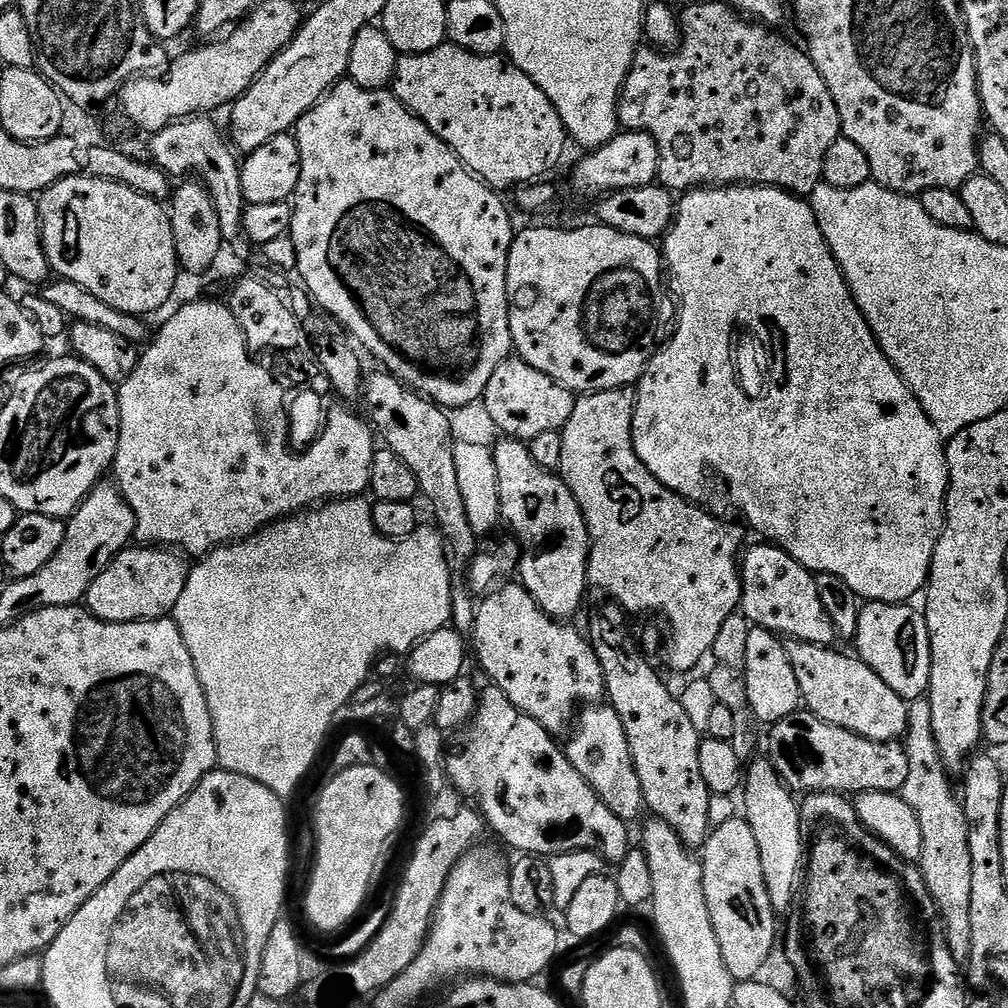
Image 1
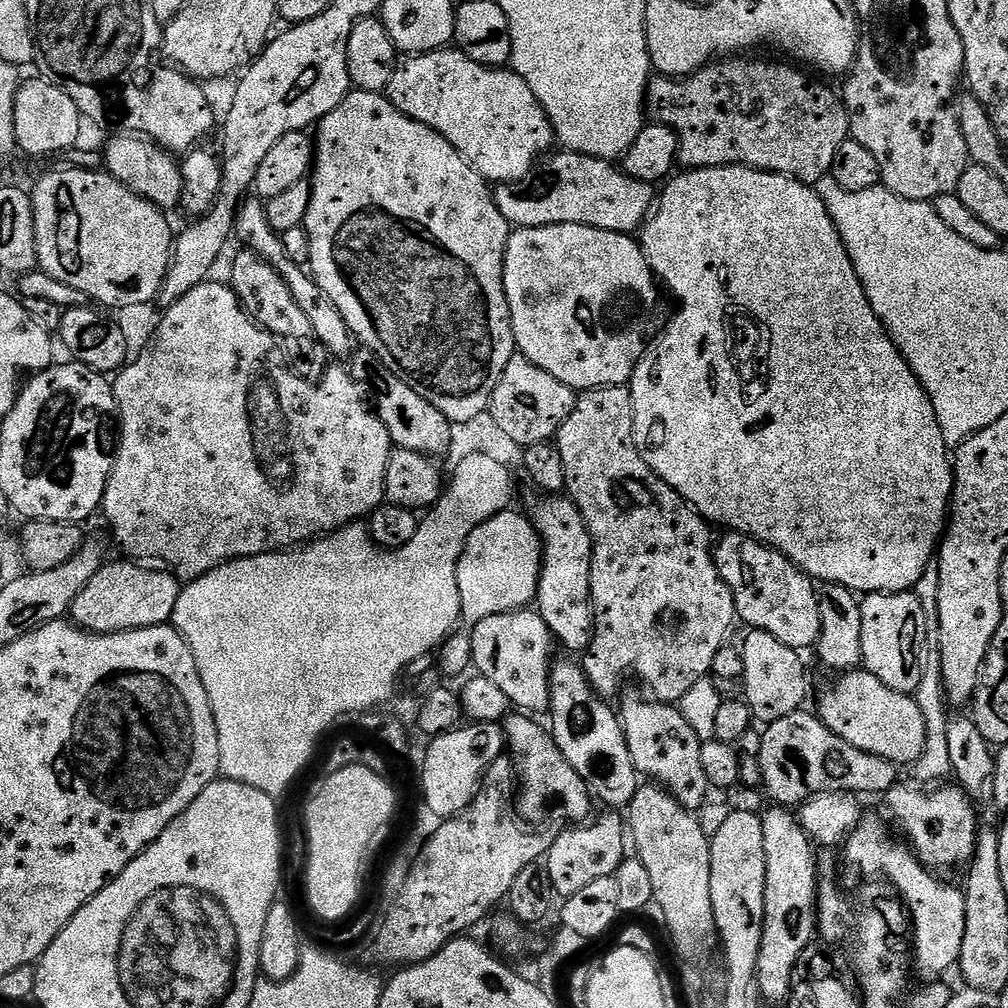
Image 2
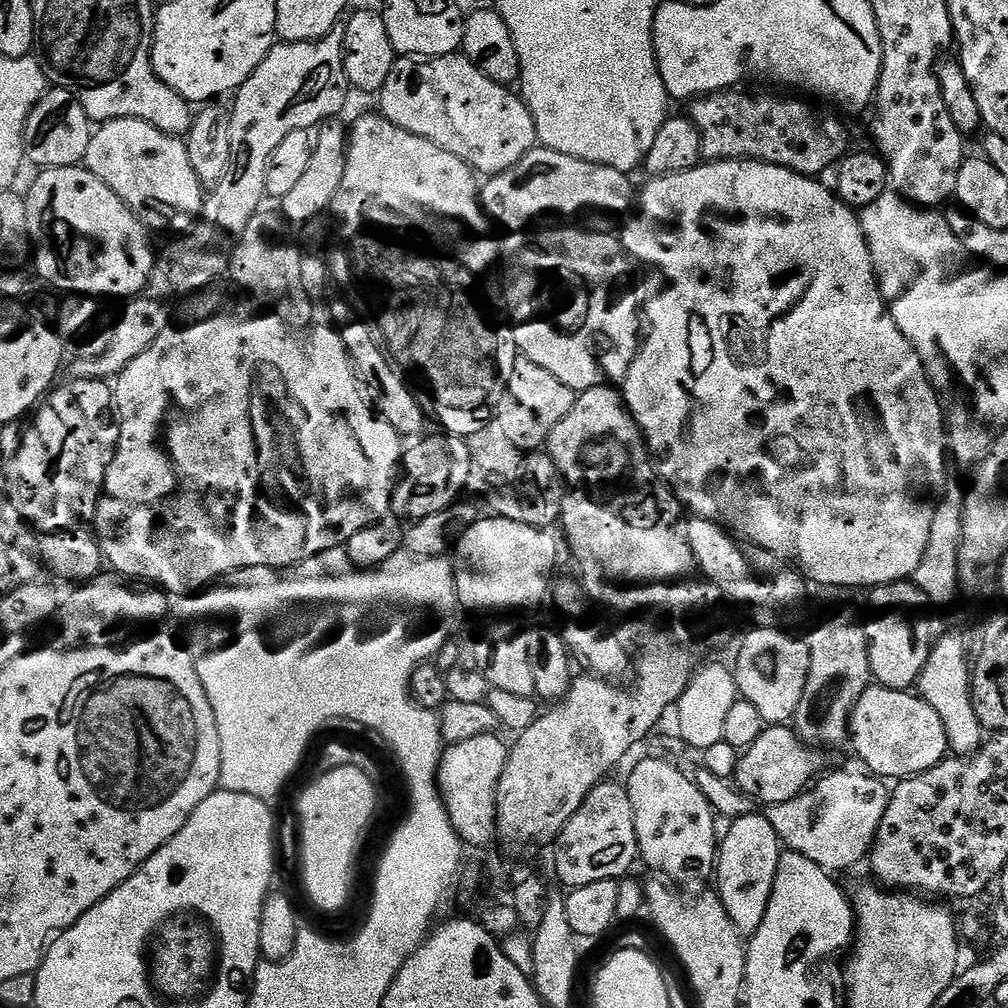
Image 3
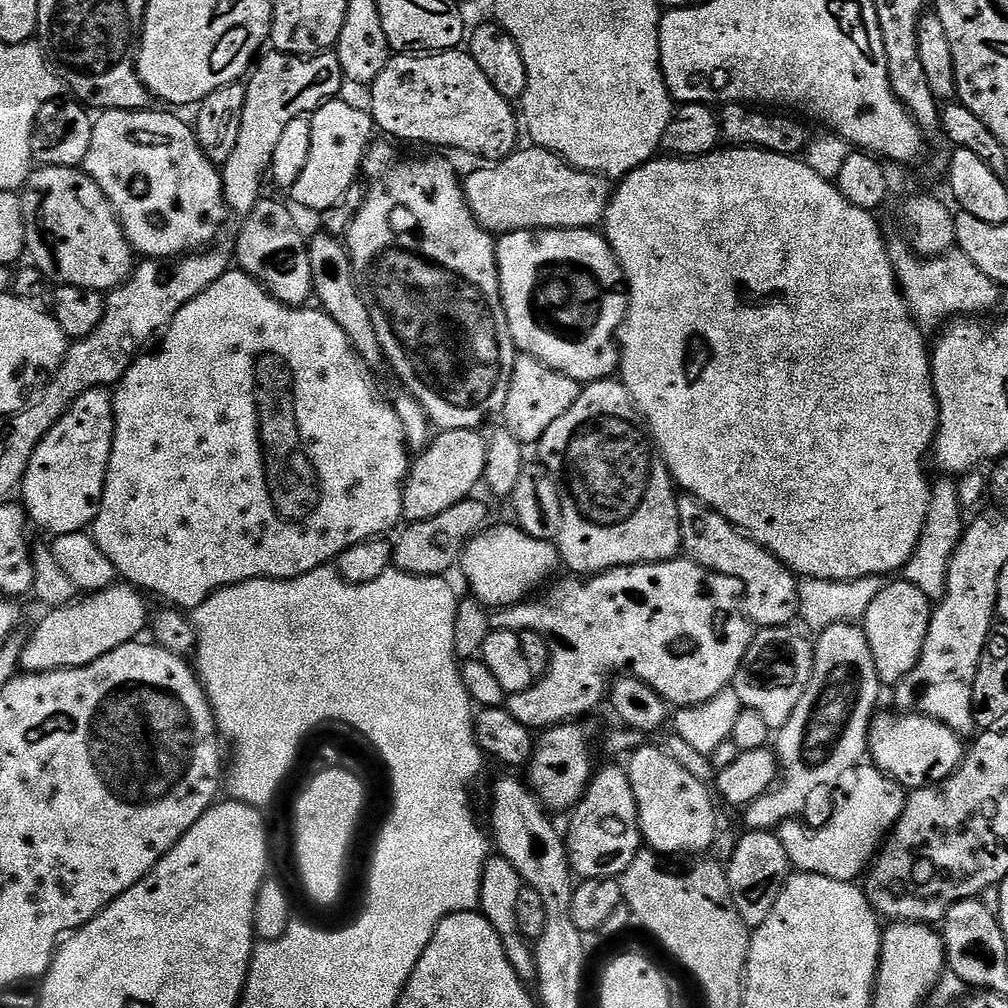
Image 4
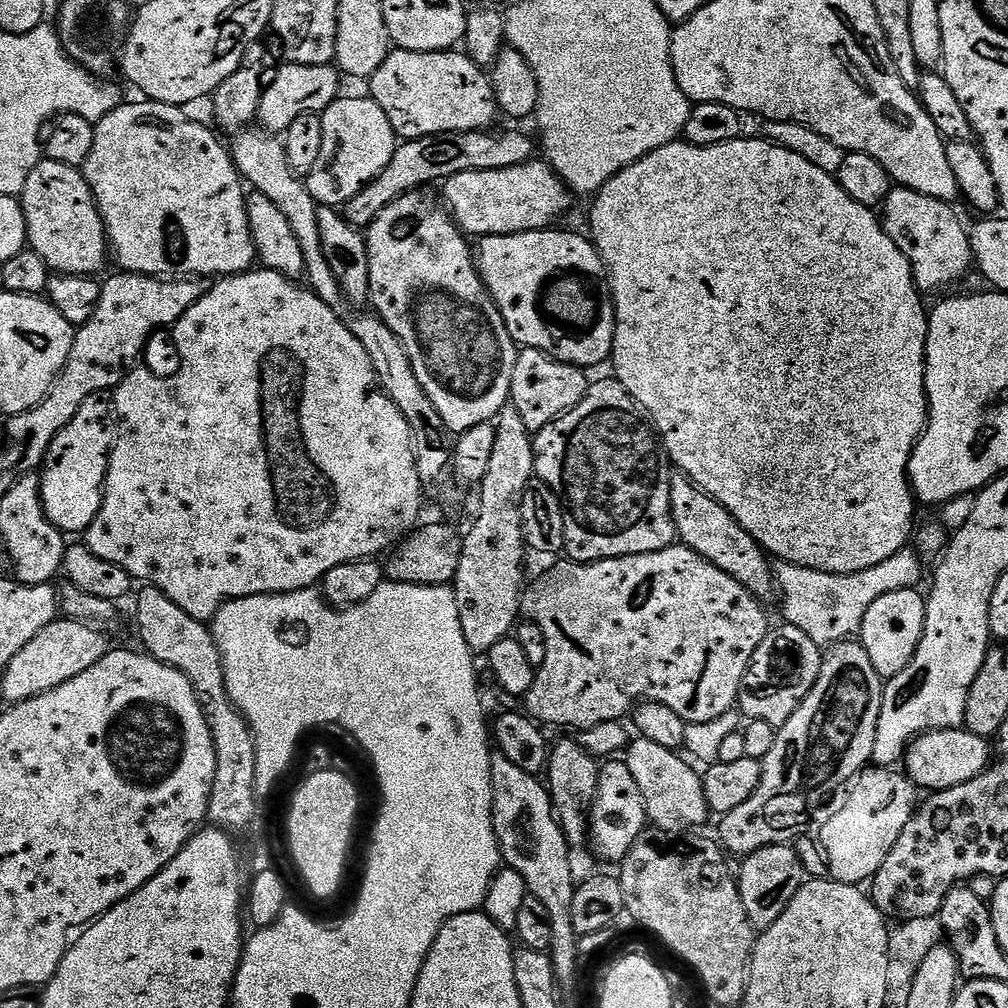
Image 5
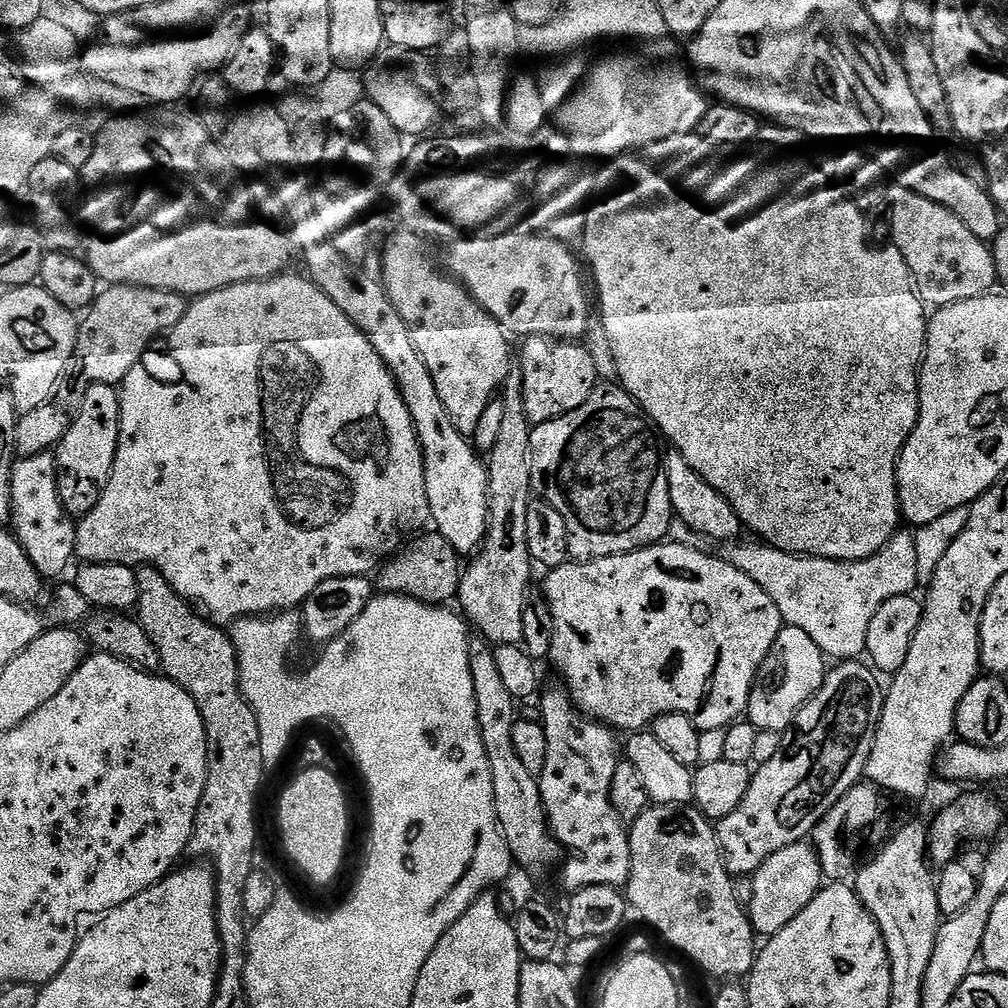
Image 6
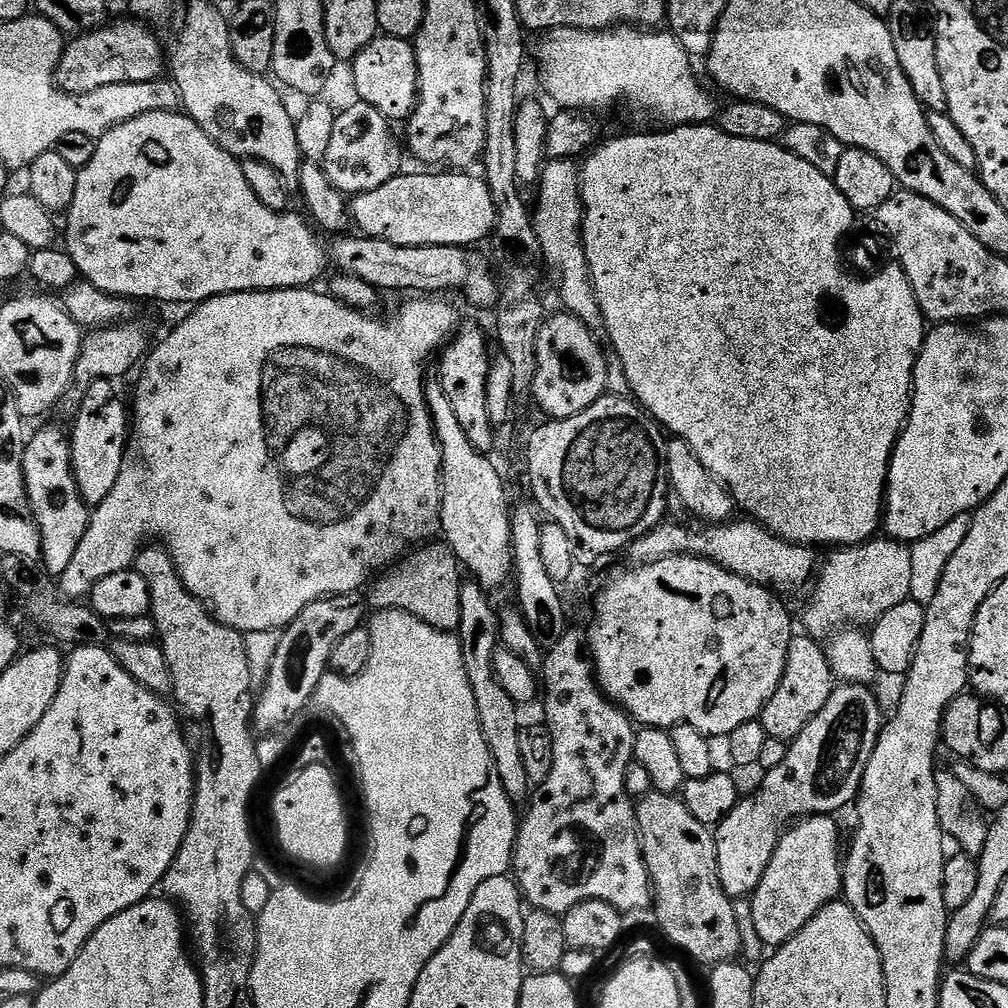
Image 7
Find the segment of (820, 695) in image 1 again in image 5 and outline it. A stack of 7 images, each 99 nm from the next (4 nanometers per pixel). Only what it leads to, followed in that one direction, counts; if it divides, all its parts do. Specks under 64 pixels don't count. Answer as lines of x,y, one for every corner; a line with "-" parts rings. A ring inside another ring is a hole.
964,728
924,732
908,745
908,750
902,757
902,768
917,789
924,791
925,788
925,793
950,790
962,782
970,782
970,778
978,778
978,774
987,770
994,756
993,749
991,752
988,744
985,737

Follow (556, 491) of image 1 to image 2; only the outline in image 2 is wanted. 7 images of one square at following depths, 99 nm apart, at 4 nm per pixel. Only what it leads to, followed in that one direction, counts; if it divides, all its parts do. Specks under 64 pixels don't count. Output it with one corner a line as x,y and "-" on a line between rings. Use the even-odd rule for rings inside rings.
548,494
540,499
544,500
536,500
526,509
526,516
540,537
543,548
543,568
537,582
534,604
553,637
559,643
561,640
570,651
583,653
591,645
594,635
594,609
590,590
592,539
571,499
556,494

